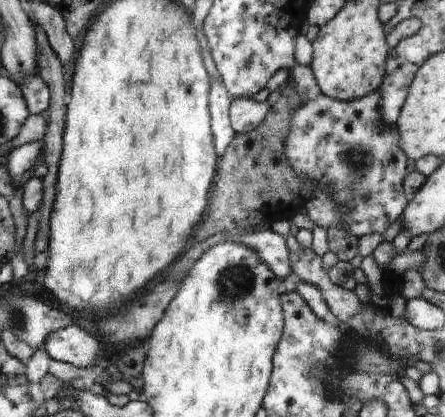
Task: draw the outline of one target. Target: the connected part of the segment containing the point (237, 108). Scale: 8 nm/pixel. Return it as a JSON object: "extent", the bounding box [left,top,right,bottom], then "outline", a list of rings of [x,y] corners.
{"extent":[229,98,271,133],"outline":[[[249,98],[232,100],[229,107],[229,117],[234,133],[247,133],[247,131],[259,127],[265,120],[271,106],[271,100],[265,103],[257,103]]]}

